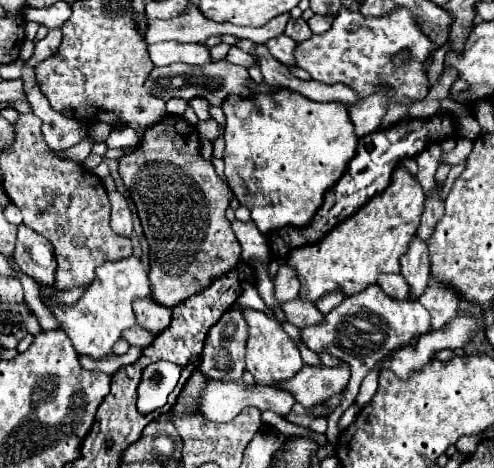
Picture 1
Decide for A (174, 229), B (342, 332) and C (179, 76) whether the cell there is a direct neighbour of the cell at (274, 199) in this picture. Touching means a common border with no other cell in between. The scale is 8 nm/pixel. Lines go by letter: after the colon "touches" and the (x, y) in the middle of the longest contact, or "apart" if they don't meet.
A: touches (229, 188)
B: apart
C: touches (236, 95)

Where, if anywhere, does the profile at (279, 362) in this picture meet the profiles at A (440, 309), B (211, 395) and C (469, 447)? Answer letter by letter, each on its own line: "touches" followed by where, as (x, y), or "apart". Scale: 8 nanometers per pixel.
A: apart
B: touches (263, 384)
C: apart

